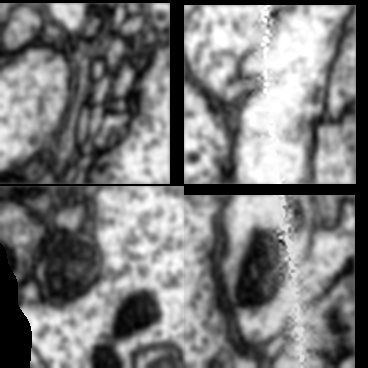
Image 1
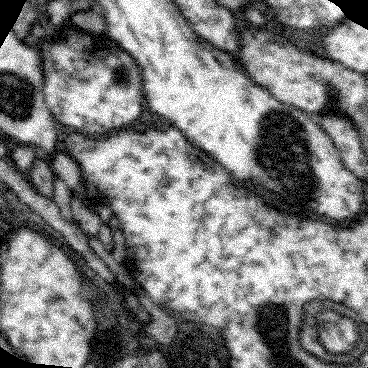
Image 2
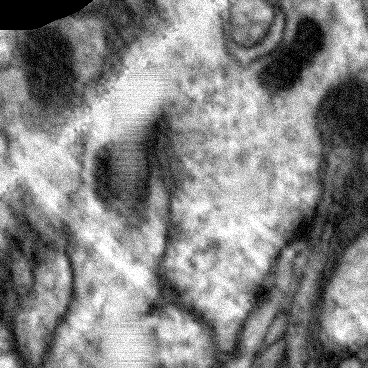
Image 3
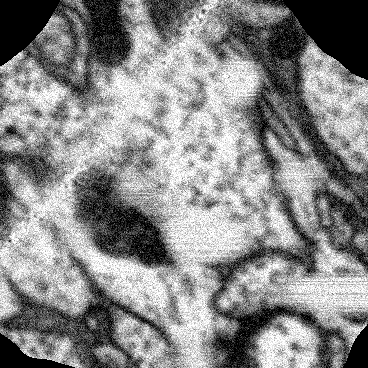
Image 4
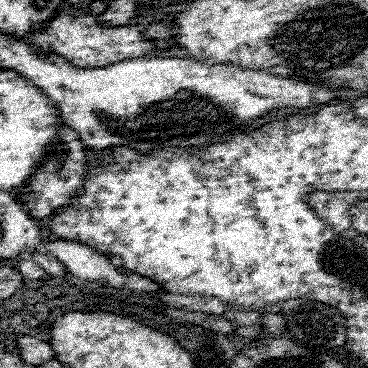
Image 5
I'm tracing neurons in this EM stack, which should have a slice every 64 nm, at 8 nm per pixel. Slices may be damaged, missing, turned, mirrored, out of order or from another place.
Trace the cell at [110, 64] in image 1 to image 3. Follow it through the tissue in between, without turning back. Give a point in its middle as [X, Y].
[268, 362]

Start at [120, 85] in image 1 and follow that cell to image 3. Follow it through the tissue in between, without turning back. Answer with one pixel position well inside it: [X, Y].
[302, 256]

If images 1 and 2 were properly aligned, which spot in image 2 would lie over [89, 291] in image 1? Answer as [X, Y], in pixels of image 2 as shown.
[227, 348]

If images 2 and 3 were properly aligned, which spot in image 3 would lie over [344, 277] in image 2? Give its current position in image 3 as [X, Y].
[198, 40]

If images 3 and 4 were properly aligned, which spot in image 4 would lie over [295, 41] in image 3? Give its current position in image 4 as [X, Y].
[97, 16]

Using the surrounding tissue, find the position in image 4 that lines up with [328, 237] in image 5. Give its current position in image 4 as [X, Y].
[100, 62]

